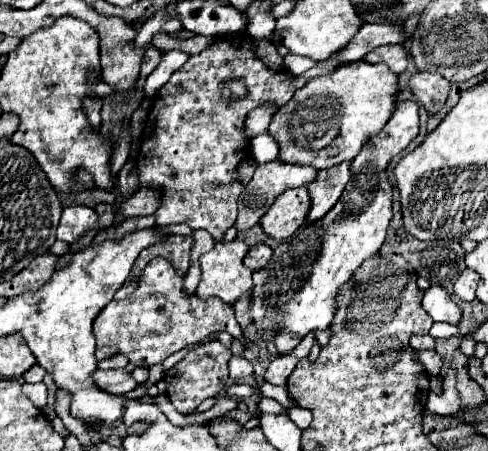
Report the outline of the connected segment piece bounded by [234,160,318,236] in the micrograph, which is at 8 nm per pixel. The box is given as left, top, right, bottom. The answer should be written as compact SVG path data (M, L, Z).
M278 160L260 164L252 176L252 180L248 182L248 186L244 186L240 198L238 198L238 218L234 228L238 230L238 236L242 232L246 232L248 228L252 228L254 224L260 222L260 218L268 212L270 204L276 200L276 196L280 196L282 192L290 190L290 188L300 188L300 186L308 186L318 170L310 168L310 166L298 166L298 164L282 164Z

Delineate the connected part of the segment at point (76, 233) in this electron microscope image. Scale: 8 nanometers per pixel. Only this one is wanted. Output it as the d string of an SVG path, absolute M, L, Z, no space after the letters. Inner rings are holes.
M88 206L64 208L58 224L58 240L74 244L86 230L98 226L98 214Z

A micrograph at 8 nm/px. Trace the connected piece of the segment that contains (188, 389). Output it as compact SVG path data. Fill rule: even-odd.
M212 340L212 342L206 342L202 348L190 352L176 366L172 366L164 374L164 380L168 384L166 394L172 400L174 408L182 414L190 414L202 404L202 400L218 396L228 382L228 360L230 360L230 356L232 356L232 352L226 350L224 344L220 344L218 340Z

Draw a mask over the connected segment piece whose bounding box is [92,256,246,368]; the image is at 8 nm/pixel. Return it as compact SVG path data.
M156 256L142 272L136 290L124 300L112 300L94 318L92 332L96 346L114 346L118 354L126 356L130 364L150 368L164 362L180 348L204 340L212 332L226 330L234 338L244 340L244 334L234 318L234 308L222 300L198 300L196 294L184 290L184 276L178 274L174 264Z

